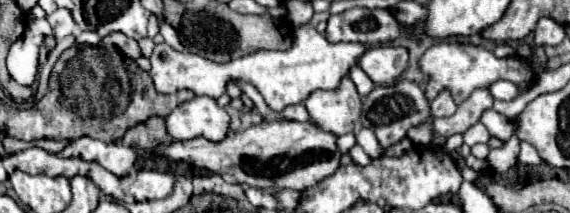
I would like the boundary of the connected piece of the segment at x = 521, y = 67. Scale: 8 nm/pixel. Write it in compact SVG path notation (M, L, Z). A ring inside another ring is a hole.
M442 42L428 48L420 60L420 70L430 78L426 84L428 100L432 100L442 90L450 90L456 104L462 104L476 88L488 88L496 80L516 82L522 86L522 90L526 90L528 84L534 82L532 68L524 58L520 56L496 58L490 50L484 50L480 46L464 46L458 42Z

